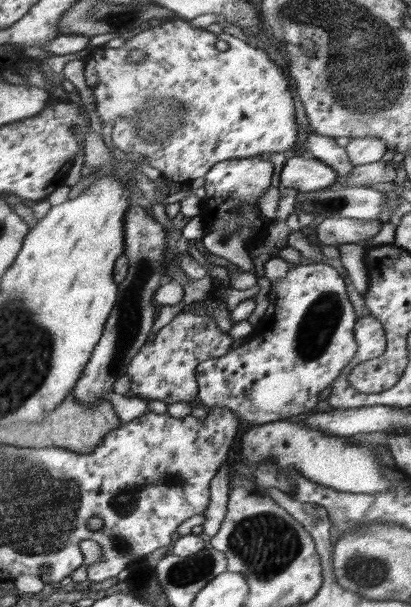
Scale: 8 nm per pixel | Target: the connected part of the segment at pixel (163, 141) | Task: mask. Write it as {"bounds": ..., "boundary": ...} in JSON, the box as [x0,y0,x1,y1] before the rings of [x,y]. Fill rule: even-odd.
{"bounds":[84,18,298,183],"boundary":[[[183,18],[165,22],[161,26],[149,28],[145,32],[141,31],[135,36],[131,36],[129,40],[125,40],[125,44],[119,48],[109,48],[107,46],[98,46],[88,53],[84,58],[84,76],[87,86],[93,88],[93,96],[95,97],[95,114],[99,116],[99,120],[105,123],[114,123],[112,128],[111,140],[123,152],[135,152],[142,154],[149,161],[149,165],[160,170],[161,174],[169,181],[178,183],[187,183],[199,178],[205,177],[212,166],[218,162],[236,158],[257,157],[265,153],[285,152],[296,146],[298,124],[295,117],[295,106],[293,105],[293,94],[289,90],[289,80],[285,77],[283,70],[273,61],[265,50],[256,47],[255,44],[242,41],[226,32],[213,34],[201,28],[192,27]],[[225,40],[228,42],[229,48],[223,52],[215,48],[215,42]],[[131,50],[143,50],[145,59],[139,63],[131,63],[127,61],[127,54]]]}

